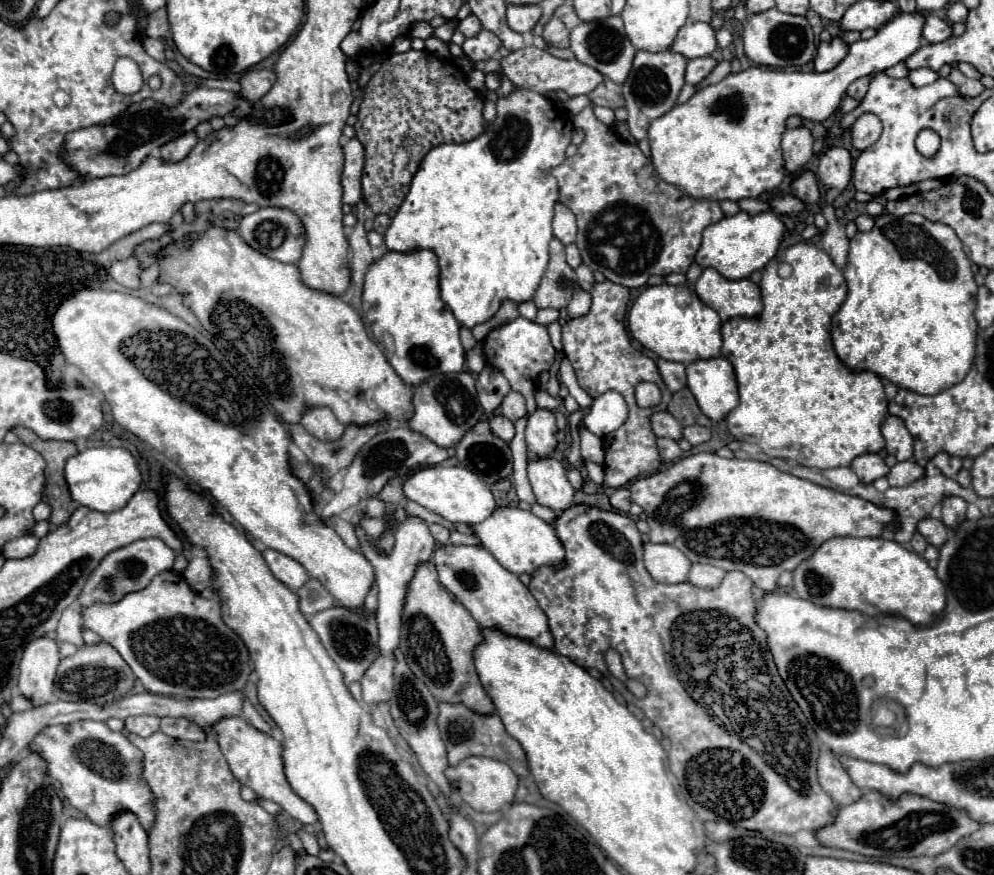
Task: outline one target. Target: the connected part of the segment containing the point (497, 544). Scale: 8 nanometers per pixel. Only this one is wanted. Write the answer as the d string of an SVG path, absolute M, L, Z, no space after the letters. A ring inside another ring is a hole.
M497 505L493 513L477 525L469 525L473 535L481 541L481 545L491 551L491 555L511 573L521 575L521 573L533 573L541 565L553 565L553 567L563 567L563 545L557 539L553 527L535 517L531 511L523 511L519 507L511 505Z

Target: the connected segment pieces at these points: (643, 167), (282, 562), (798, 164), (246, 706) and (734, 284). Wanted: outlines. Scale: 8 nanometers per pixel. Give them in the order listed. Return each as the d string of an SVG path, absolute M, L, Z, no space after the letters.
M585 107L573 119L573 123L575 127L581 127L585 131L585 141L579 145L573 157L565 159L551 173L559 183L559 201L565 203L577 217L579 233L575 243L581 251L583 263L593 271L603 273L607 281L619 283L629 289L643 287L651 275L665 277L669 273L685 273L695 261L703 229L725 217L719 203L711 199L693 199L675 185L661 181L641 149L615 137L613 127L597 121L591 107Z
M265 549L263 551L263 557L271 569L271 573L281 581L285 583L289 589L297 591L301 589L307 581L309 581L309 575L307 571L303 569L301 563L297 563L295 559L279 553L279 551L273 551L273 549Z
M805 125L795 127L795 129L787 129L783 133L781 147L783 147L785 169L789 173L797 173L807 165L807 161L813 155L813 135Z
M243 699L241 715L243 715L243 717L245 717L253 727L257 727L257 729L261 729L261 731L269 731L269 725L261 719L261 715L257 713L257 709L251 705L251 701L249 701L249 699Z
M707 267L695 281L699 299L715 309L725 323L731 317L757 317L763 311L759 287L749 279L727 279L719 271Z

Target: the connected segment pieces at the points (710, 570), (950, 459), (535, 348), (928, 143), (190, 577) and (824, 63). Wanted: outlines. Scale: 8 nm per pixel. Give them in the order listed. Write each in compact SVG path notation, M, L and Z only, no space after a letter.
M693 563L689 571L689 583L697 587L717 587L723 577L725 577L723 569L713 565L703 565L703 563Z
M939 453L933 457L933 463L935 467L947 475L947 477L953 477L959 469L961 469L961 457L955 457L955 455L947 455L947 453Z
M517 317L515 321L509 321L497 329L493 329L485 341L485 357L491 365L495 365L503 375L505 379L511 383L511 389L513 391L519 391L525 399L527 399L527 413L533 413L535 411L535 389L537 389L537 375L545 369L551 367L553 363L553 357L555 357L555 349L549 341L549 333L547 333L547 327L535 323L535 321L529 321L525 317Z
M921 129L915 139L917 151L925 157L933 157L939 151L939 143L941 143L941 139L933 129Z
M193 557L189 559L189 565L183 571L183 577L187 579L189 587L195 593L201 593L203 589L211 587L211 565L207 557Z
M833 37L831 41L823 41L817 49L817 57L813 59L815 71L829 71L837 67L849 51L849 45L841 37Z

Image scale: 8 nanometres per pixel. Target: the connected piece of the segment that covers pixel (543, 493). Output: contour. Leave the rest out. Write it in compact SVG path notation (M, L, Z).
M529 457L527 473L539 505L551 507L553 511L563 511L573 505L573 487L565 477L565 467L561 461L547 457Z

